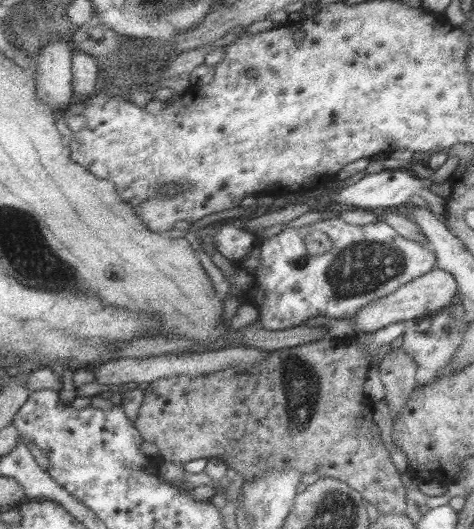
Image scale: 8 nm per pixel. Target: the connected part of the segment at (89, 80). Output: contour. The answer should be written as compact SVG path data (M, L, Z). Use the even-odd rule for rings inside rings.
M72 52L70 65L73 98L83 100L93 95L99 75L96 60L85 52Z

